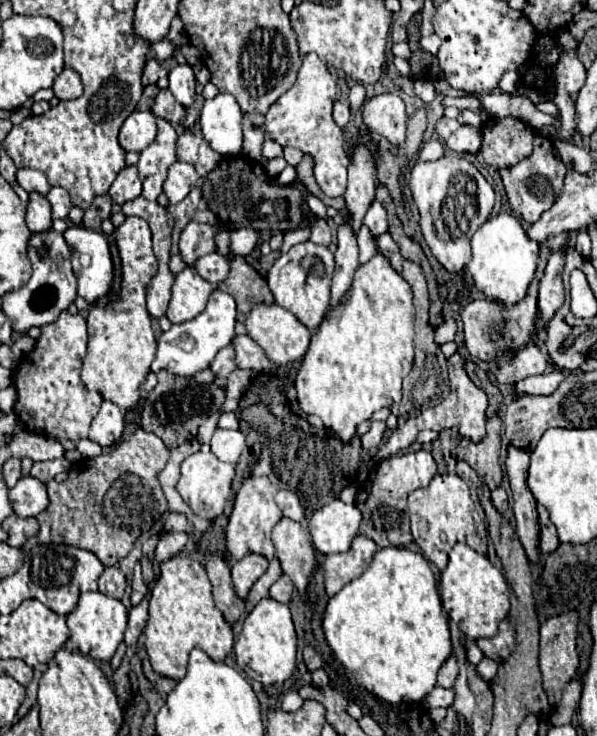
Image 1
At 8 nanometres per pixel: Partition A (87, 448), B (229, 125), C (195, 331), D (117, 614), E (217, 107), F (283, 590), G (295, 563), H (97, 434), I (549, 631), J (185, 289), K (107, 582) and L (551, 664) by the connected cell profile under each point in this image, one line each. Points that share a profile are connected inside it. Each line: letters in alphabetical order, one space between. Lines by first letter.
A
B E
C
D
F
G
H
I L
J
K

